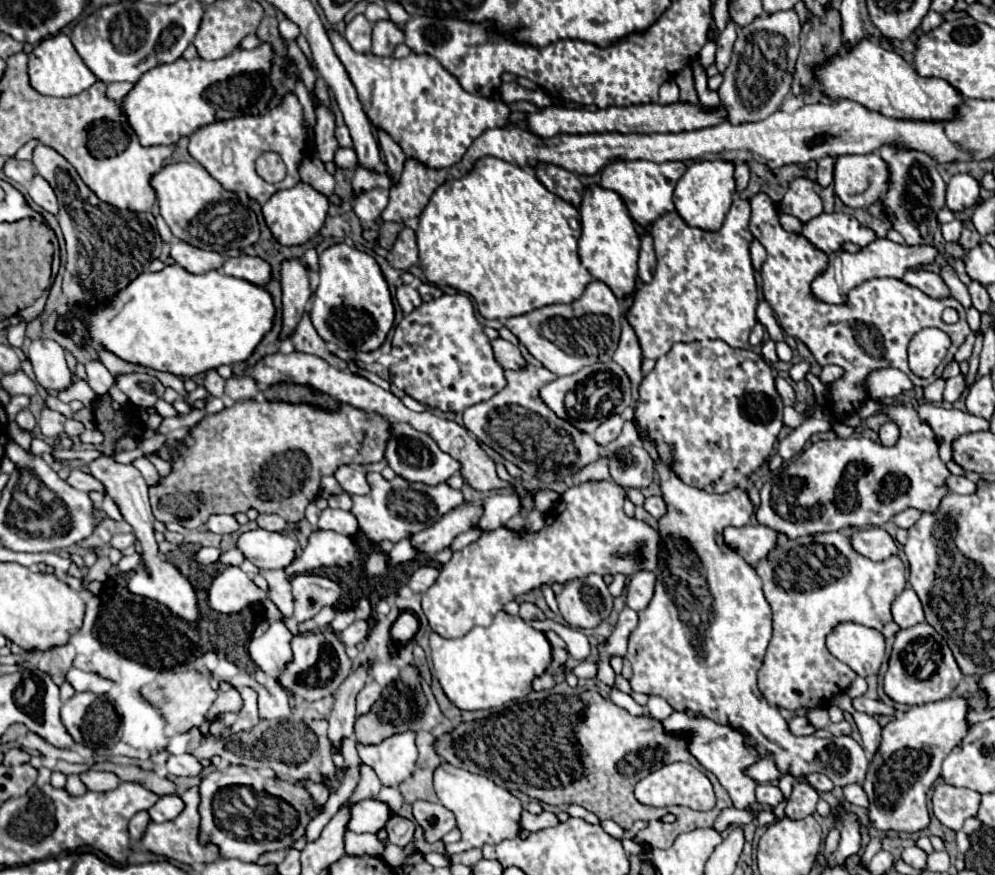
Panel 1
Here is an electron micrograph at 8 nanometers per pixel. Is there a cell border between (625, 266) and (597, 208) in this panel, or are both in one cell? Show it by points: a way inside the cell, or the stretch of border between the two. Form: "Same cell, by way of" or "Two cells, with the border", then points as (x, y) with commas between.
Same cell, by way of (611, 236)

